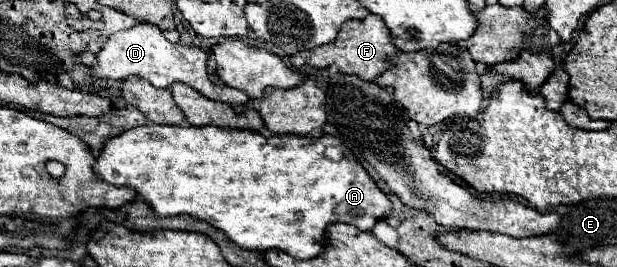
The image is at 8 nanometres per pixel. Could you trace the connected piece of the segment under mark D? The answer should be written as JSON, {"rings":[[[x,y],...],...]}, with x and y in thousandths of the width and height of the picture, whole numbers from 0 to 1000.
{"rings":[[[224,86],[207,116],[191,116],[175,139],[165,191],[156,206],[159,236],[149,251],[149,281],[162,296],[204,296],[207,281],[227,281],[243,303],[250,326],[276,326],[279,311],[292,303],[318,333],[337,371],[373,386],[373,393],[395,393],[405,378],[402,348],[347,311],[337,281],[334,251],[334,191],[324,176],[301,176],[295,161],[272,161],[263,116],[250,86]]]}

